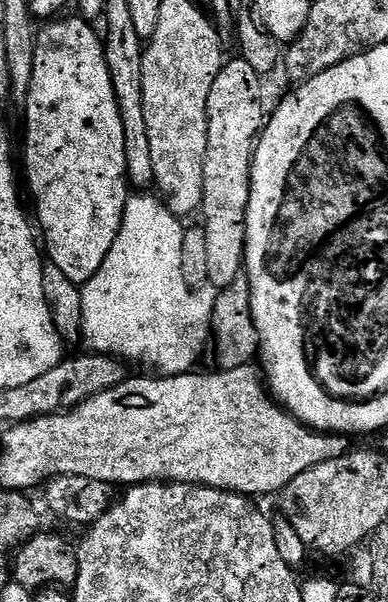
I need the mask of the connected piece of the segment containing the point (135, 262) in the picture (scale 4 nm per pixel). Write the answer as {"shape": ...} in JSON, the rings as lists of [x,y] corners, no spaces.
{"shape":[[[135,192],[127,199],[127,207],[121,220],[117,240],[105,264],[99,269],[103,274],[111,274],[111,306],[107,298],[95,298],[95,343],[90,349],[96,354],[110,354],[124,363],[140,362],[144,371],[159,376],[185,374],[196,369],[203,349],[208,349],[211,333],[211,317],[215,307],[215,294],[196,292],[185,284],[181,276],[181,244],[184,223],[180,215],[169,212],[162,201],[151,192]]]}

